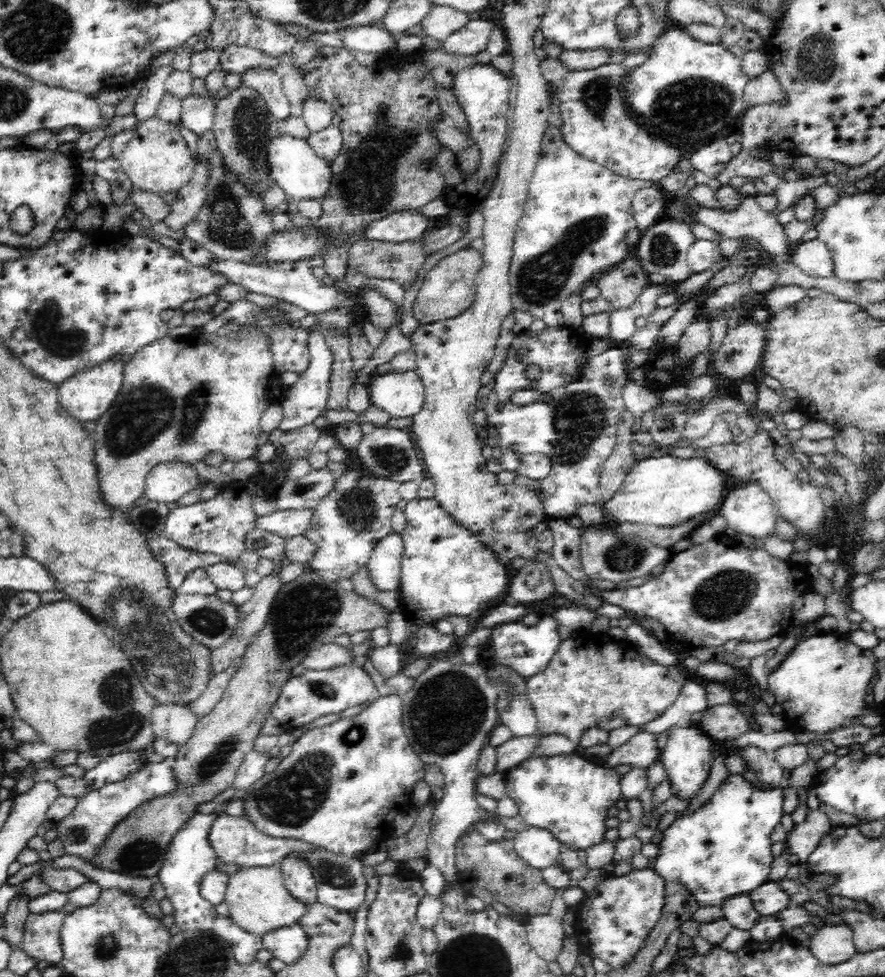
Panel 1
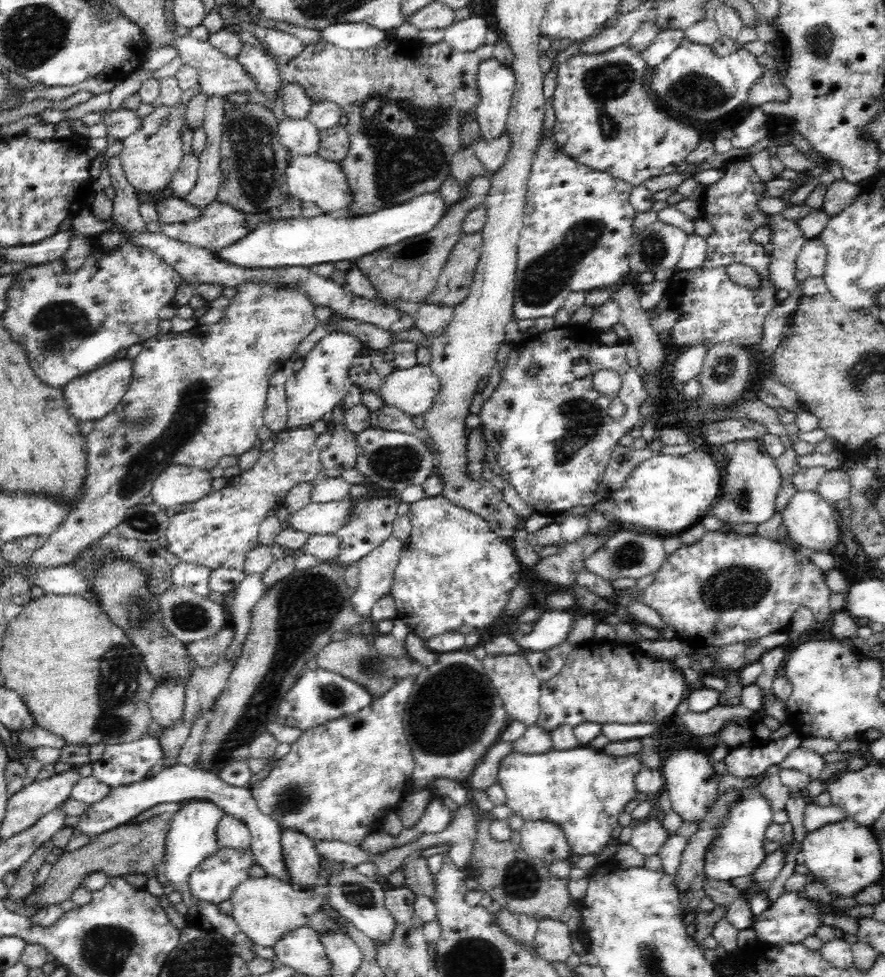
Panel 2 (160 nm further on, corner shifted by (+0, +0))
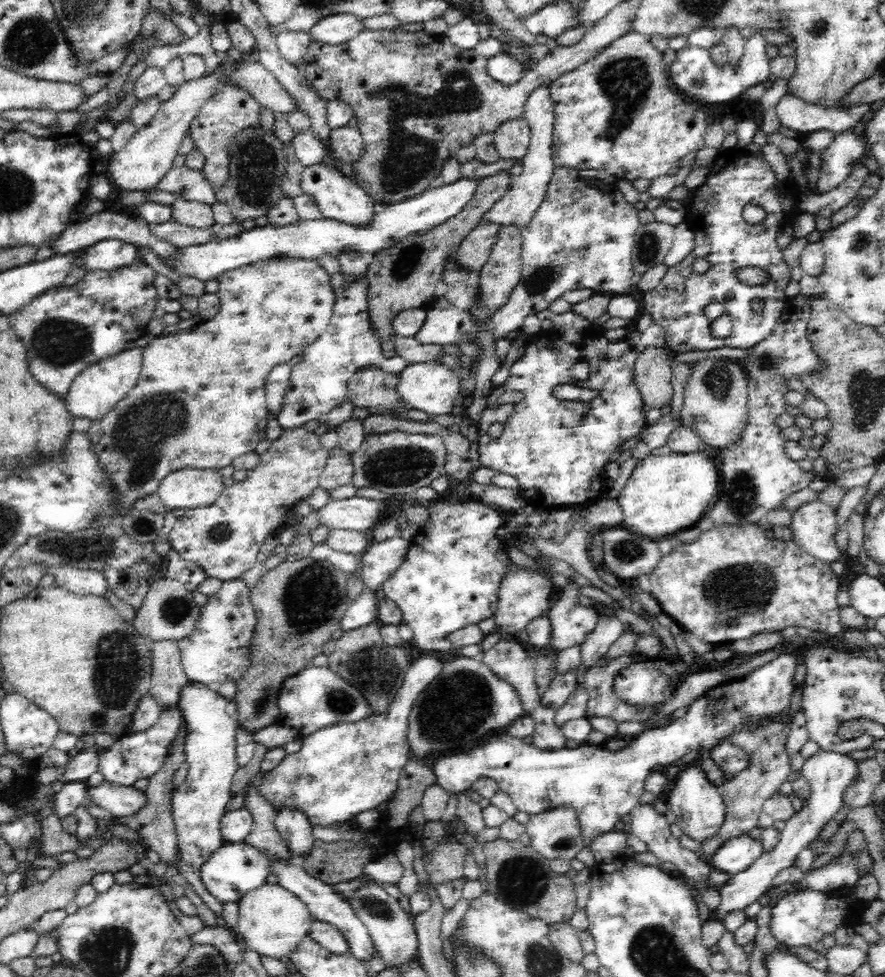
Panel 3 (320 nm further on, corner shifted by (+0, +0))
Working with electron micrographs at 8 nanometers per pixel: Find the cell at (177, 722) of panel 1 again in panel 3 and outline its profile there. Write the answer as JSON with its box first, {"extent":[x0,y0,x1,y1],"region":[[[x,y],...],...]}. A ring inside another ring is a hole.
{"extent":[149,640,190,710],"region":[[[162,640],[152,643],[152,673],[149,694],[161,710],[178,708],[180,692],[190,680],[181,666],[178,641]]]}

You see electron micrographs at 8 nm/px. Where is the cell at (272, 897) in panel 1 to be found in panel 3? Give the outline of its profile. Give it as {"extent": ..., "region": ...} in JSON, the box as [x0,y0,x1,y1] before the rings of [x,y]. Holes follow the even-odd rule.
{"extent":[236,883,313,958],"region":[[[278,883],[262,884],[250,892],[244,892],[239,897],[238,907],[236,929],[246,948],[256,951],[261,957],[284,958],[306,936],[313,923],[306,905],[293,892],[282,888]]]}

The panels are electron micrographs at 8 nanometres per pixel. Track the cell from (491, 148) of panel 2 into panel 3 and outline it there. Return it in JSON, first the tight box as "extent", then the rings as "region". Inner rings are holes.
{"extent":[494,116,530,160],"region":[[[524,116],[506,120],[496,128],[494,142],[501,159],[522,160],[530,143],[530,123]]]}

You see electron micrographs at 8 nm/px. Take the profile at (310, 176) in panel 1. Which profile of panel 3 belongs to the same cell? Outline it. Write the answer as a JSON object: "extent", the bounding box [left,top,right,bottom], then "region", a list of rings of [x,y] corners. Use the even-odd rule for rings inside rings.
{"extent":[302,164,379,225],"region":[[[314,164],[304,167],[302,172],[302,191],[315,200],[324,219],[346,222],[350,225],[368,224],[375,216],[379,206],[366,195],[360,185],[339,170],[328,164]]]}

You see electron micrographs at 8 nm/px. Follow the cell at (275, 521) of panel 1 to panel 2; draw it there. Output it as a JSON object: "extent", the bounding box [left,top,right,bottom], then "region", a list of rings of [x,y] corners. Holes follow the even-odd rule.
{"extent":[289,502,347,535],"region":[[[310,502],[289,516],[291,528],[309,535],[330,535],[347,519],[347,502]]]}

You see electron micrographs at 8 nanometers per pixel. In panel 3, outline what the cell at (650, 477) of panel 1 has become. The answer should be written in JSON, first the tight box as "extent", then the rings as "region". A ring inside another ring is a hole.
{"extent":[617,450,720,539],"region":[[[701,450],[686,454],[650,454],[636,465],[617,498],[624,515],[621,526],[648,539],[674,536],[680,530],[694,527],[706,516],[706,506],[712,504],[720,483],[718,468]]]}

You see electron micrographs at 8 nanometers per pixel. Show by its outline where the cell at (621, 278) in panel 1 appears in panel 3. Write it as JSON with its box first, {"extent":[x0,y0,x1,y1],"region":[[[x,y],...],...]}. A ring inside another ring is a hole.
{"extent":[635,346,676,408],"region":[[[647,346],[635,360],[635,379],[646,405],[662,408],[671,404],[674,385],[672,370],[676,362],[664,347]]]}

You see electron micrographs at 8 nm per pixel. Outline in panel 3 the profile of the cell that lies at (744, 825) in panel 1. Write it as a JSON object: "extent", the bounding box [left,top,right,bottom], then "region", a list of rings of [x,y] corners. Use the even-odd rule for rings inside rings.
{"extent":[711,833,762,875],"region":[[[740,833],[723,841],[711,858],[711,866],[713,870],[737,875],[756,862],[762,853],[760,840],[750,837],[749,833]]]}

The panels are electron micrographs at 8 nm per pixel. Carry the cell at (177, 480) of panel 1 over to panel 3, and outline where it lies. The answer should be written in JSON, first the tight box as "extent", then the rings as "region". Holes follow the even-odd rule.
{"extent":[156,468,224,511],"region":[[[181,468],[163,477],[156,491],[166,511],[210,505],[224,488],[224,478],[218,471]]]}

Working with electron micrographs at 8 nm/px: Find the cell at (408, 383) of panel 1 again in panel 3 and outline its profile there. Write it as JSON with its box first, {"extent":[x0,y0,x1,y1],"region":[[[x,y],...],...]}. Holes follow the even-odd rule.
{"extent":[395,361,459,415],"region":[[[439,361],[411,364],[400,371],[398,384],[395,385],[395,394],[405,406],[423,410],[429,415],[446,414],[454,404],[455,394],[459,390],[459,378],[446,365]]]}

